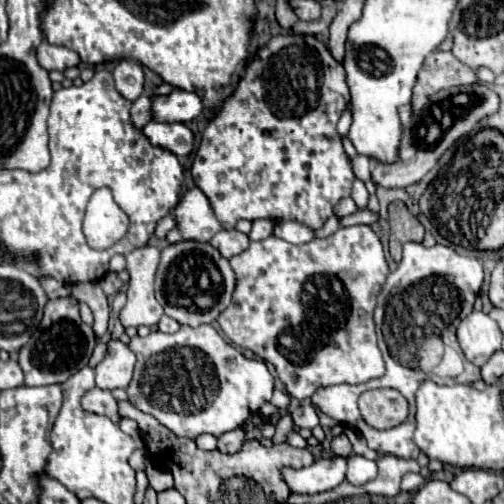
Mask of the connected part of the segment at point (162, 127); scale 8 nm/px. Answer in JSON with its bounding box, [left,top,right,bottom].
[144,120,194,156]

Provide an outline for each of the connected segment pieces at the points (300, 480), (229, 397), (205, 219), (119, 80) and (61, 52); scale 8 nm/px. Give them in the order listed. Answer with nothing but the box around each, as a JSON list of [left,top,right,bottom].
[[284,458,346,494],[126,324,274,440],[168,188,222,244],[114,60,144,100],[36,40,80,72]]

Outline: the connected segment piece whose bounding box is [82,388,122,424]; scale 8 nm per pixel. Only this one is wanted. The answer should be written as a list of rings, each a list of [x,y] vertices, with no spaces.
[[[94,388],[94,390],[86,392],[84,398],[82,398],[82,408],[86,412],[98,414],[98,416],[108,416],[116,424],[122,420],[122,416],[118,414],[118,404],[116,404],[116,400],[112,398],[112,394],[108,390]]]

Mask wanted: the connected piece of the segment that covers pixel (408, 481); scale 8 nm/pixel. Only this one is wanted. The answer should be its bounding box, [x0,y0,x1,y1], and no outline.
[402,474,426,492]

